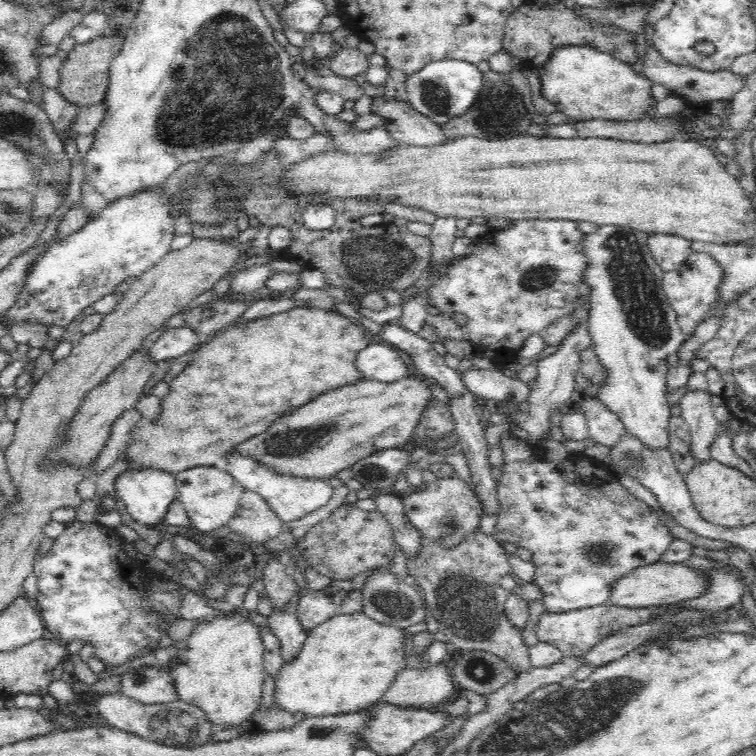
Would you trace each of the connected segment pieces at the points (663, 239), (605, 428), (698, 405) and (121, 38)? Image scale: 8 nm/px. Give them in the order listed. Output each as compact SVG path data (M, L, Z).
M649 235L648 246L653 259L660 265L662 271L672 272L693 253L691 242L672 235Z
M582 396L573 408L580 410L586 417L589 436L603 445L614 446L622 432L625 432L625 426L618 414L610 410L597 396Z
M687 391L680 400L681 416L690 427L690 457L694 464L712 460L712 449L721 435L710 397L706 393Z
M123 33L102 36L84 44L76 44L74 50L69 53L62 68L62 88L59 92L68 101L82 106L96 105L107 99L111 91L111 66L116 56L120 54L126 37Z

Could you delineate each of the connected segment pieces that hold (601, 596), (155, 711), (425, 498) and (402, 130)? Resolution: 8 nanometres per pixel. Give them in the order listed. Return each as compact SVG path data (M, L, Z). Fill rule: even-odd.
M516 426L502 436L501 439L503 454L506 464L504 476L501 485L497 490L499 519L492 532L498 542L511 542L516 545L516 549L522 548L532 552L533 564L535 565L535 584L541 591L541 599L545 607L545 613L548 616L564 615L568 612L579 611L580 609L593 608L594 606L605 605L609 600L612 584L622 576L633 572L636 568L655 564L660 561L662 554L666 551L675 538L669 528L664 525L657 516L656 512L629 493L622 485L618 483L615 475L602 462L587 458L585 455L575 455L568 462L556 465L543 458L543 450L536 444L529 442L526 438L517 432Z
M107 694L100 696L97 702L99 714L115 729L131 732L138 737L153 743L169 747L182 747L192 750L208 743L215 743L215 723L208 718L207 712L195 704L183 701L172 701L166 704L147 705L137 703L124 694Z
M437 479L428 488L414 493L399 494L405 504L409 521L419 533L430 539L442 541L448 547L459 544L465 536L481 524L482 502L476 491L462 479Z
M382 97L374 99L371 110L386 119L386 128L396 141L415 147L437 147L450 141L444 126L423 116L404 102L385 102Z

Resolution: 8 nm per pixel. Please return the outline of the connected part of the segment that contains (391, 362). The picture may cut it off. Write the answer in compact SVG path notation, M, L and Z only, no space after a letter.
M371 344L360 349L354 358L354 365L357 374L362 374L364 379L381 383L395 383L407 374L406 365L399 352L383 344Z

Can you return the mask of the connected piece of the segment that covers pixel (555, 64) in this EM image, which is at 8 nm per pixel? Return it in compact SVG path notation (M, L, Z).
M566 46L544 66L544 95L559 112L577 121L604 120L613 123L643 123L656 111L653 83L629 63L590 46Z

